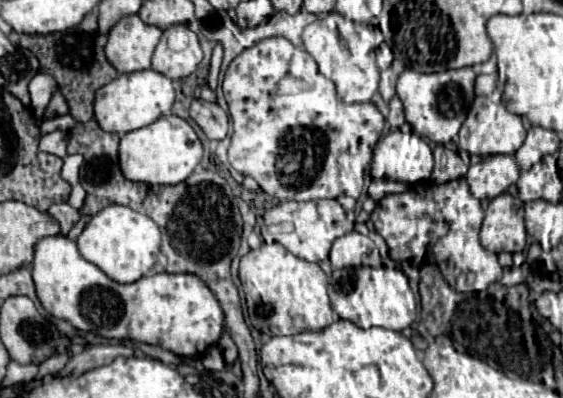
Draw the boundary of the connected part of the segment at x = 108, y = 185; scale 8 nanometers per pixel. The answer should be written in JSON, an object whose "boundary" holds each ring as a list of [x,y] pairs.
{"boundary":[[[95,120],[83,122],[83,124],[75,124],[69,132],[69,144],[67,144],[67,152],[69,154],[81,154],[85,158],[83,168],[81,168],[81,186],[87,192],[85,204],[79,210],[83,216],[95,216],[99,210],[103,210],[109,204],[123,204],[123,206],[131,206],[133,210],[141,208],[141,202],[147,194],[147,184],[139,184],[139,182],[129,182],[121,168],[119,168],[119,160],[117,160],[117,146],[119,146],[119,136],[113,132],[105,132],[99,128],[99,124]]]}

